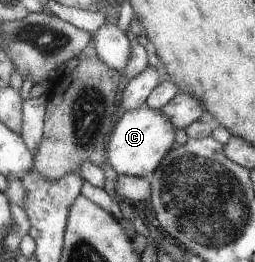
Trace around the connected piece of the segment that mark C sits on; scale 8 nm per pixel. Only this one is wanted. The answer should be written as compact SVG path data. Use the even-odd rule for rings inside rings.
M144 105L120 111L117 120L105 145L105 161L118 176L144 178L145 175L152 174L160 165L162 158L176 145L174 142L176 128L173 123L170 123L160 110L153 110Z

